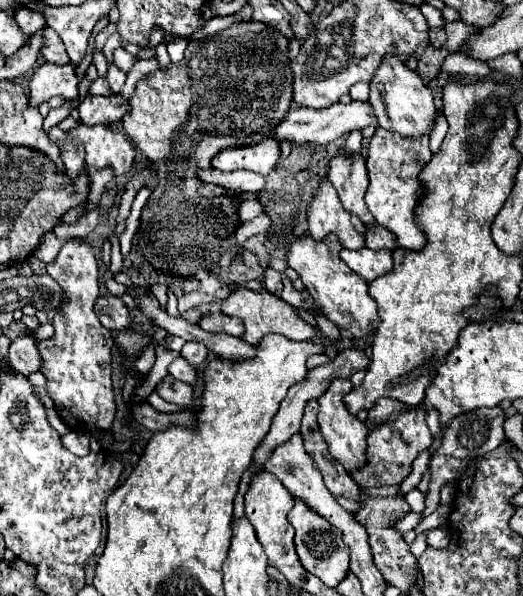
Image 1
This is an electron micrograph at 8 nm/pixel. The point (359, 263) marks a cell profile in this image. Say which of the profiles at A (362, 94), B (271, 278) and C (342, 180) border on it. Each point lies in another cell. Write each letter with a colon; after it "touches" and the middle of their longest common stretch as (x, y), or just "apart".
A: apart
B: apart
C: apart

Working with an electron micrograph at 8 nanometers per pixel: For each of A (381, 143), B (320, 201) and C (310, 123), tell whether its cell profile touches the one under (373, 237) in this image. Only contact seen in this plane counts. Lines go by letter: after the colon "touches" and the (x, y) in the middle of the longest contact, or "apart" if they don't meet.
A: touches (389, 231)
B: touches (365, 235)
C: apart

